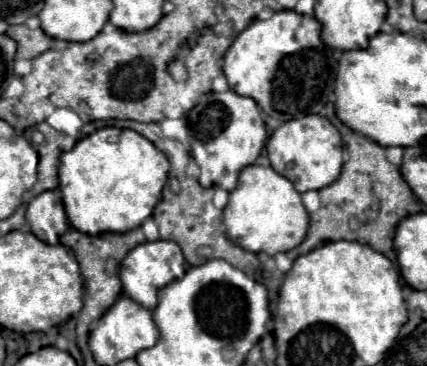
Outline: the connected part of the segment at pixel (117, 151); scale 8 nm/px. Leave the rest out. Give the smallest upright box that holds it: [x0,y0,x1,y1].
[58,127,168,235]

